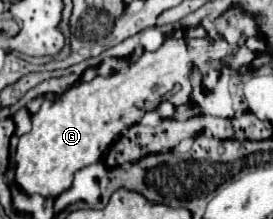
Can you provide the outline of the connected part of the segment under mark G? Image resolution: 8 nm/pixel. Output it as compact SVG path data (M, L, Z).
M210 35L202 39L168 37L158 51L142 53L124 73L114 71L108 77L80 81L62 95L46 97L40 111L32 115L32 131L18 141L16 181L28 195L58 197L70 189L74 173L96 163L122 129L140 123L144 109L156 109L164 101L170 101L174 107L188 105L194 69L198 69L200 75L206 75L208 69L248 69L256 51L246 45L246 39L246 35L240 35L238 43L230 45L224 37L212 39Z

